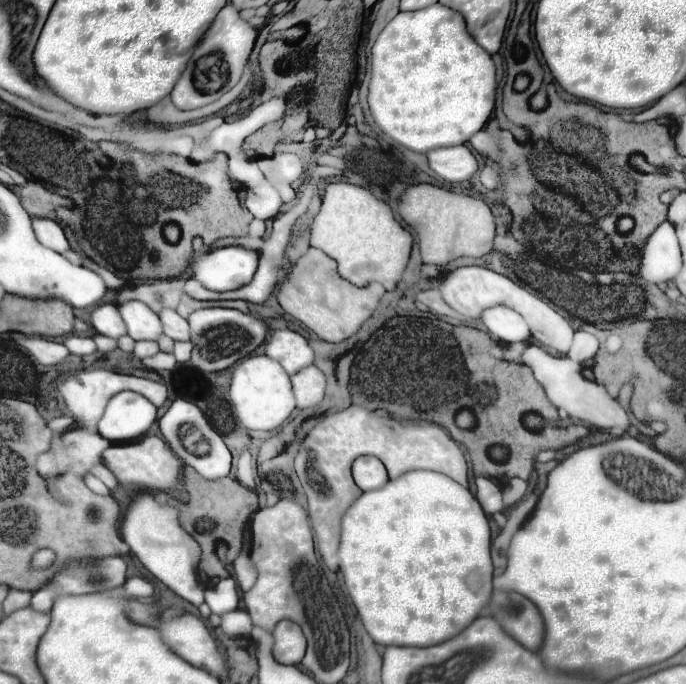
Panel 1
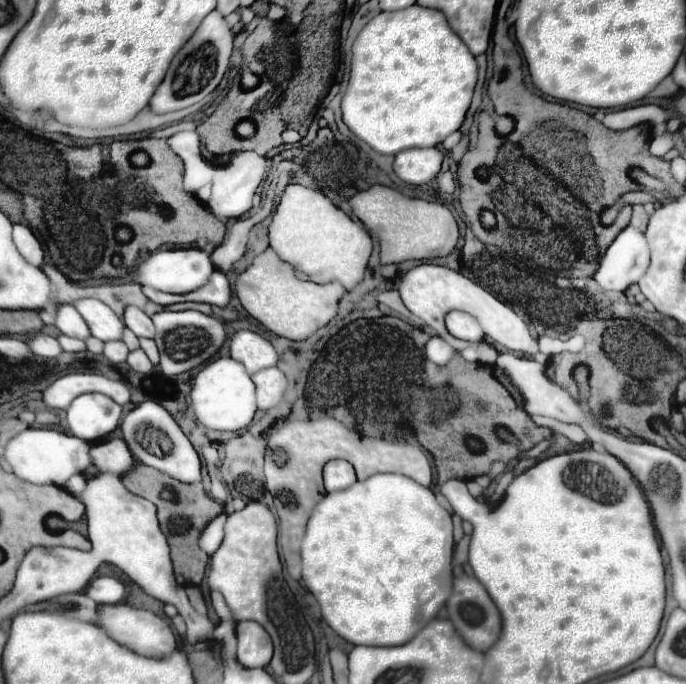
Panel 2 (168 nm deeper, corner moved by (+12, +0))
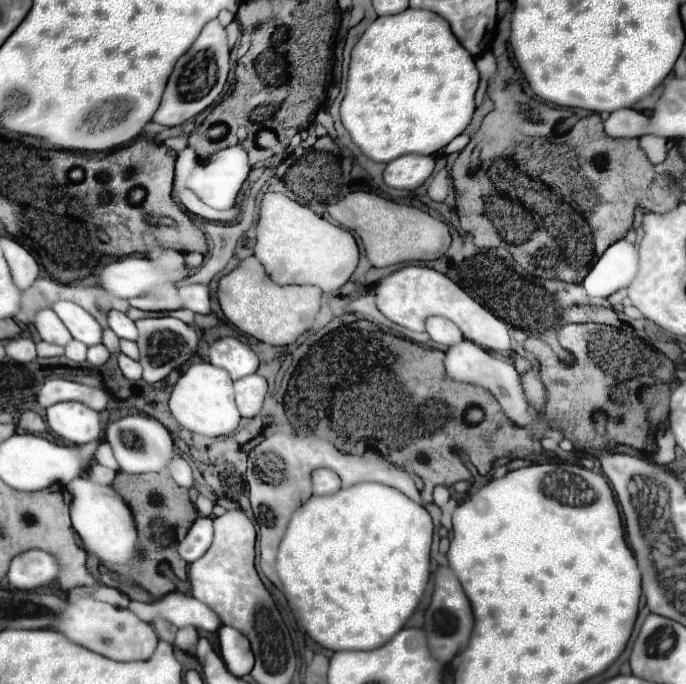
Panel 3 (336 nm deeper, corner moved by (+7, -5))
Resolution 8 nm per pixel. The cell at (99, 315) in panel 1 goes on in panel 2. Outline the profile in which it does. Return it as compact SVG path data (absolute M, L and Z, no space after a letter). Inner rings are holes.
M60 305L58 307L58 317L56 317L56 327L70 337L78 339L88 339L92 333L88 333L86 321L80 317L80 313L72 305Z

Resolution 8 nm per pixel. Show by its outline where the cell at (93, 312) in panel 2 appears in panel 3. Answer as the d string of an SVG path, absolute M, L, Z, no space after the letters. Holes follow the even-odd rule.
M53 302L51 310L61 318L61 322L67 326L67 330L71 332L71 336L75 340L79 340L87 346L101 342L101 326L97 324L97 320L91 314L87 314L79 306ZM63 306L67 306L67 308L63 308Z

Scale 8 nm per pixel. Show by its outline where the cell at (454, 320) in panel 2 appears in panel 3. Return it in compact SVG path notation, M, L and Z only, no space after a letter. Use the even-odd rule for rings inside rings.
M435 318L425 320L425 332L429 334L429 338L433 342L437 342L441 346L453 346L453 344L457 344L457 342L463 340L461 330L453 322L449 322L445 318L441 318L439 322Z

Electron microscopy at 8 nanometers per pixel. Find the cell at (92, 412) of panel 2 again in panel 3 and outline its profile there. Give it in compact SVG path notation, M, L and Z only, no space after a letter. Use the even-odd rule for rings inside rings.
M59 402L45 410L45 422L53 434L69 444L87 444L103 438L99 412L79 402Z

